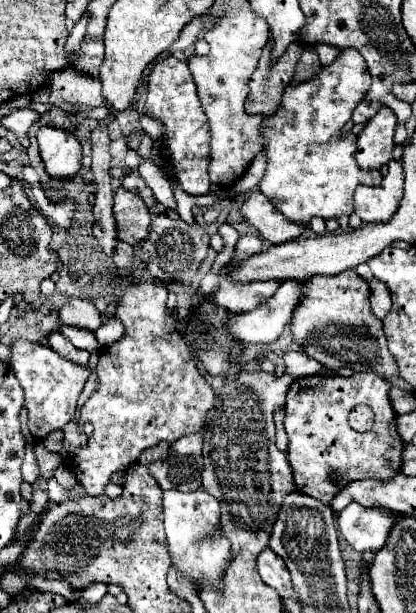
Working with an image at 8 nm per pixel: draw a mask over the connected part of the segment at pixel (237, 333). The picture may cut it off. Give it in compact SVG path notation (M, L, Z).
M288 280L284 282L276 294L260 308L244 314L230 314L226 318L226 328L236 342L254 342L254 344L270 344L274 342L296 308L296 300L302 296L302 282Z

